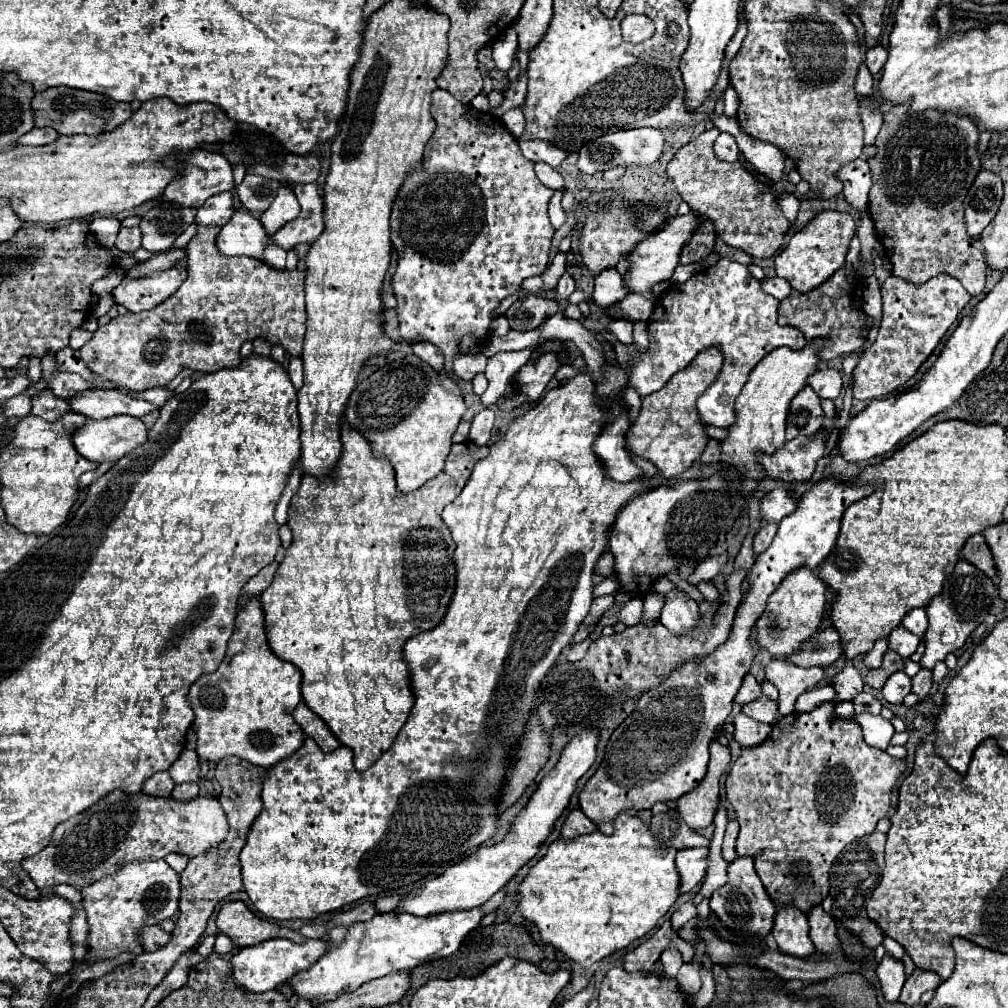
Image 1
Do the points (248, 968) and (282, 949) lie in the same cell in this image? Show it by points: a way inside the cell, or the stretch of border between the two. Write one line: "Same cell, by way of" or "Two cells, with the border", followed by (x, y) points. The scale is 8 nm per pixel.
Same cell, by way of (270, 963)

